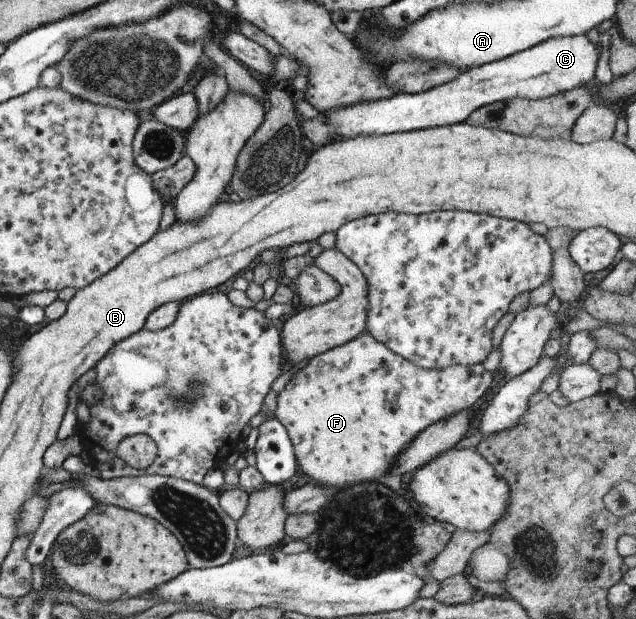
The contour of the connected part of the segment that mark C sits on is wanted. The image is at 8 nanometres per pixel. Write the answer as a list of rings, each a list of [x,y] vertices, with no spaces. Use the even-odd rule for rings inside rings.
[[[586,34],[558,36],[536,44],[528,50],[512,54],[502,60],[472,67],[448,84],[430,88],[428,92],[400,93],[388,100],[358,102],[354,106],[336,108],[326,112],[323,121],[334,128],[334,133],[343,139],[360,135],[380,136],[396,132],[429,129],[444,125],[458,124],[482,106],[504,102],[513,98],[538,100],[570,92],[586,86],[596,76],[600,58],[598,46]]]

